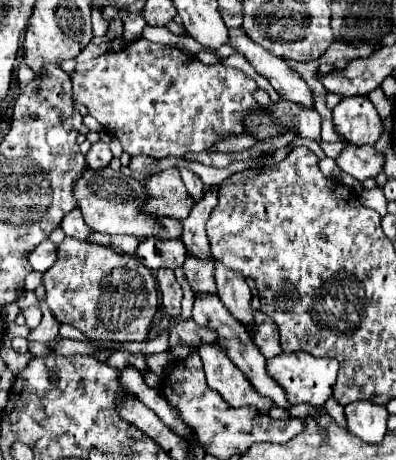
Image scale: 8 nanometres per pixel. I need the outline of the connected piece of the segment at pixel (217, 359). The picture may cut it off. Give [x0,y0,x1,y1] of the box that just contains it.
[198,343,272,413]

